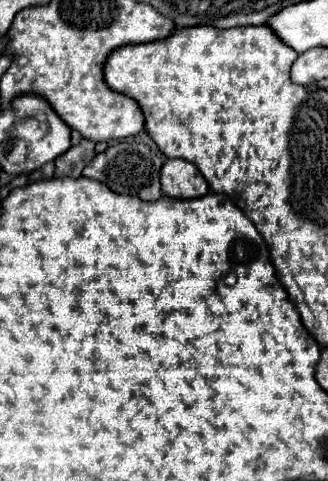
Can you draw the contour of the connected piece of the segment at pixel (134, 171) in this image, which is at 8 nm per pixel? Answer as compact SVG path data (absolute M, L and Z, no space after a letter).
M118 143L98 153L84 169L84 177L106 183L112 191L124 195L138 195L142 201L156 201L160 197L160 157L142 143Z

